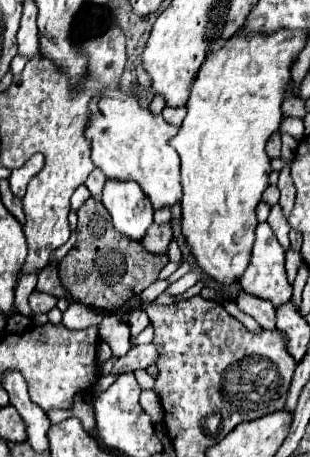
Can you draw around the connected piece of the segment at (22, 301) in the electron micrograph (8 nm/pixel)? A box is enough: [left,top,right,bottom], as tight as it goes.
[16,270,38,316]

